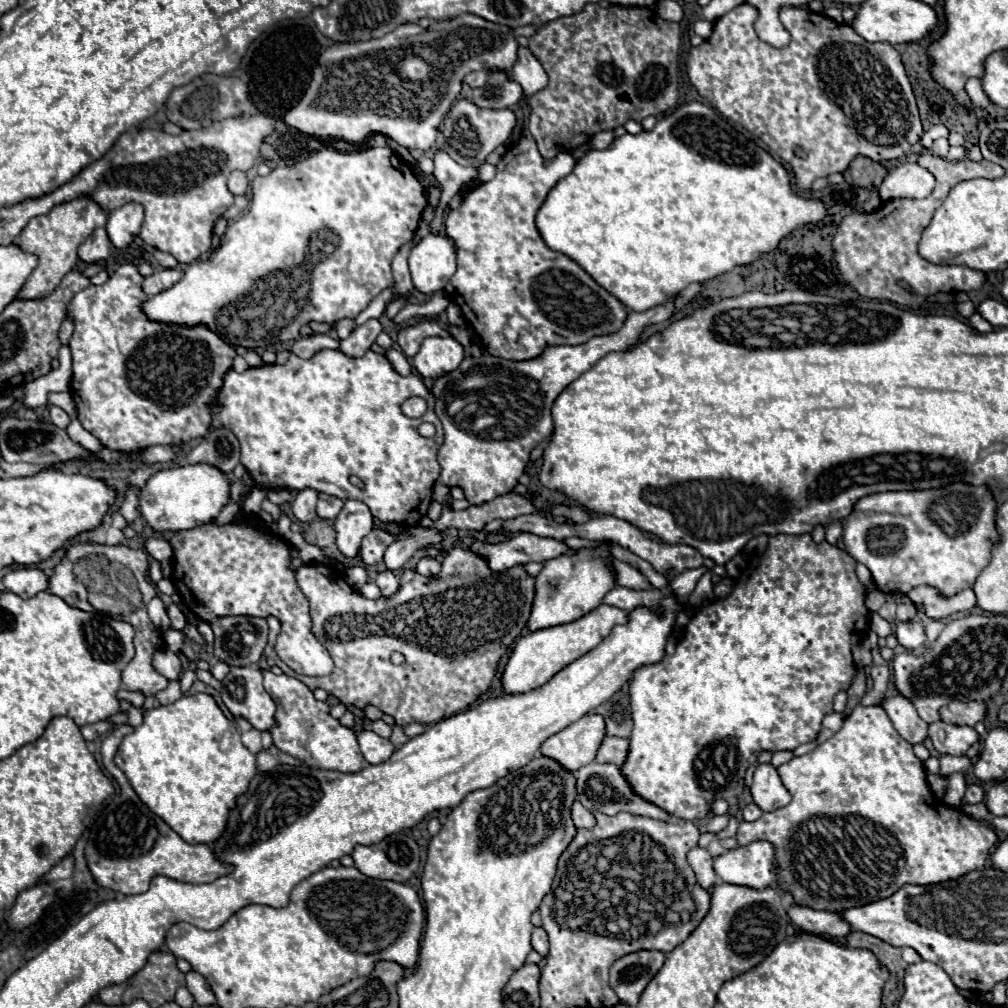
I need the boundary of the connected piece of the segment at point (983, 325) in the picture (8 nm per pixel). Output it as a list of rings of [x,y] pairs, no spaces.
[[[974,312],[974,314],[968,318],[968,324],[970,324],[974,330],[978,330],[978,332],[992,332],[992,330],[994,330],[994,326],[988,324],[978,312]]]

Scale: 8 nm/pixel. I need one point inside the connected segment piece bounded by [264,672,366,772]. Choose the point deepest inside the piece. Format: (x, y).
(305, 729)

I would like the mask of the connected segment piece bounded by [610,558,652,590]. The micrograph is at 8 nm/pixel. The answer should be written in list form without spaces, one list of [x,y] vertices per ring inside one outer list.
[[[614,558],[610,560],[610,566],[614,570],[614,578],[616,578],[618,586],[634,588],[634,590],[650,590],[652,588],[648,578],[640,570],[636,570],[634,566],[620,562],[620,560],[614,560]]]

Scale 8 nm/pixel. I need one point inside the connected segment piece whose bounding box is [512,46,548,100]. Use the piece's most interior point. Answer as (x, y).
(528, 73)

